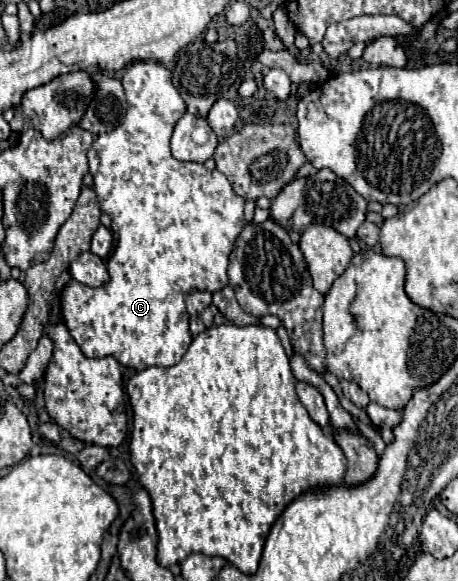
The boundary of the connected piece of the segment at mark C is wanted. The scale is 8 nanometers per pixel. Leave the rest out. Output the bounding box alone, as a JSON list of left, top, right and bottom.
[62,61,244,371]

